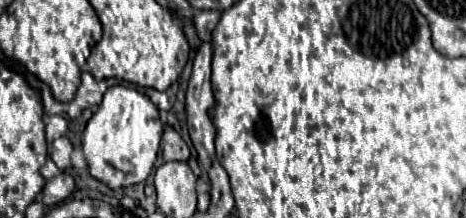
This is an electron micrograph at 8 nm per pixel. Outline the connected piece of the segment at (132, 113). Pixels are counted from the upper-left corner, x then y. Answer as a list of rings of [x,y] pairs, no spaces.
[[[123,84],[107,88],[83,132],[83,154],[91,176],[113,190],[145,182],[157,160],[161,134],[163,124],[159,120],[159,110],[145,94]]]

